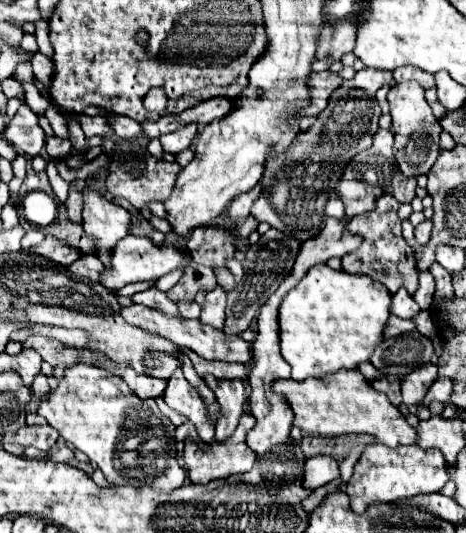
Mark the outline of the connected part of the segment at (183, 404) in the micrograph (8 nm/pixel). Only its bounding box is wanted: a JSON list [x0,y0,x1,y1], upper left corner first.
[163,369,215,443]

